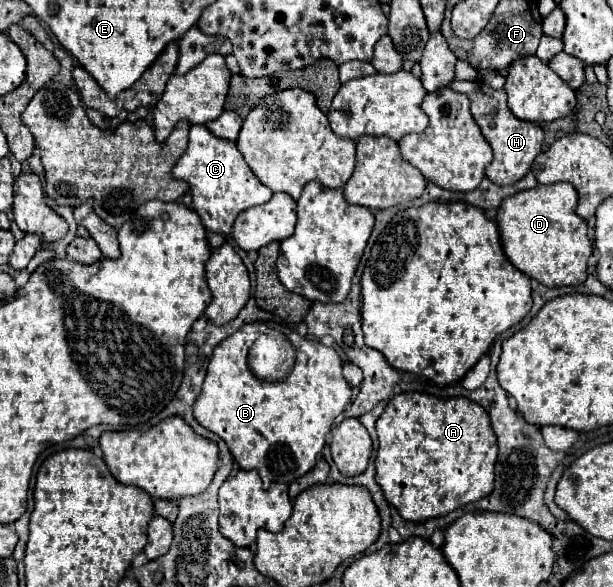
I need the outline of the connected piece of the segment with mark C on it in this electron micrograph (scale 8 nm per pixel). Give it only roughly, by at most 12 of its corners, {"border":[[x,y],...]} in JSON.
{"border":[[190,126],[172,176],[222,236],[272,196],[232,140]]}

